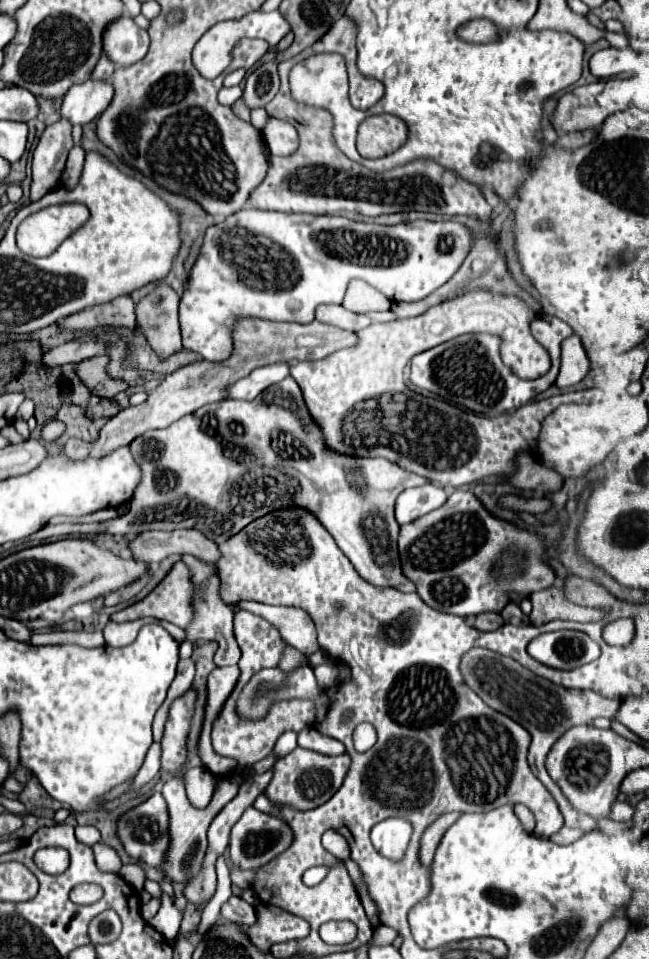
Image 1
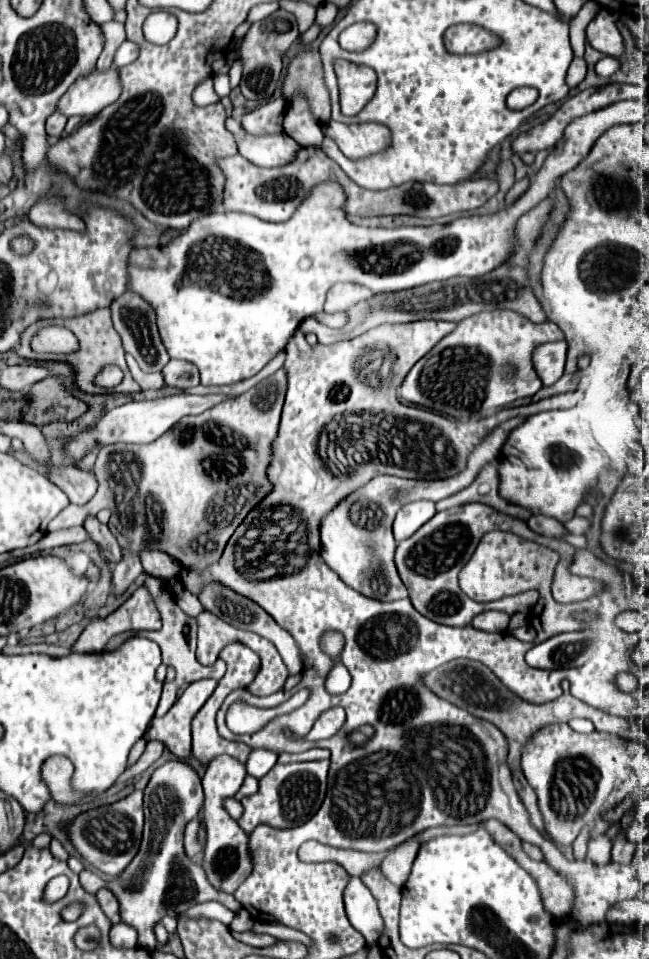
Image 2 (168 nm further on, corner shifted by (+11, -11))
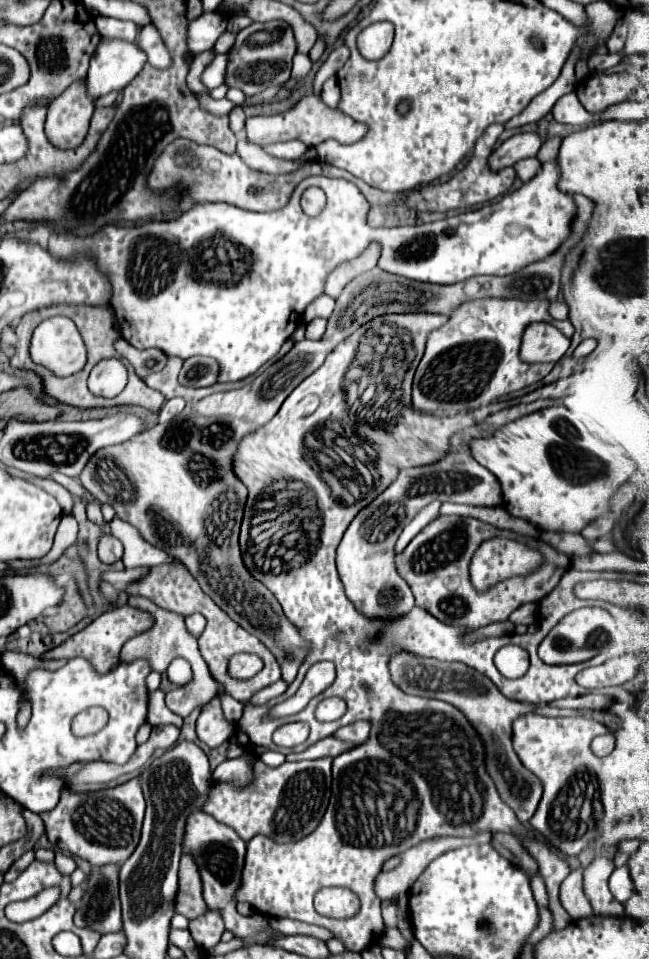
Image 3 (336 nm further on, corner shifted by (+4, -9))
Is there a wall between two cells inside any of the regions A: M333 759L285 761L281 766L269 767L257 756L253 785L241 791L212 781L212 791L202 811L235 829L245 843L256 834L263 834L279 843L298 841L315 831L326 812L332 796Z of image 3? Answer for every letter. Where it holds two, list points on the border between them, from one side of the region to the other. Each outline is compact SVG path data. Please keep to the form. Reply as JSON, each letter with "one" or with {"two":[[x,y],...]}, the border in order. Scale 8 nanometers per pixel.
{"A":"one"}

